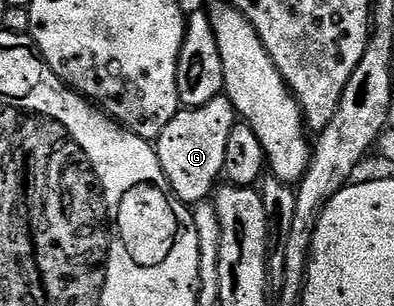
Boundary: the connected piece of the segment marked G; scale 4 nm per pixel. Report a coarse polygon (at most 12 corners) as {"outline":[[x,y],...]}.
{"outline":[[225,96],[180,109],[155,154],[182,202],[212,197],[236,121]]}

